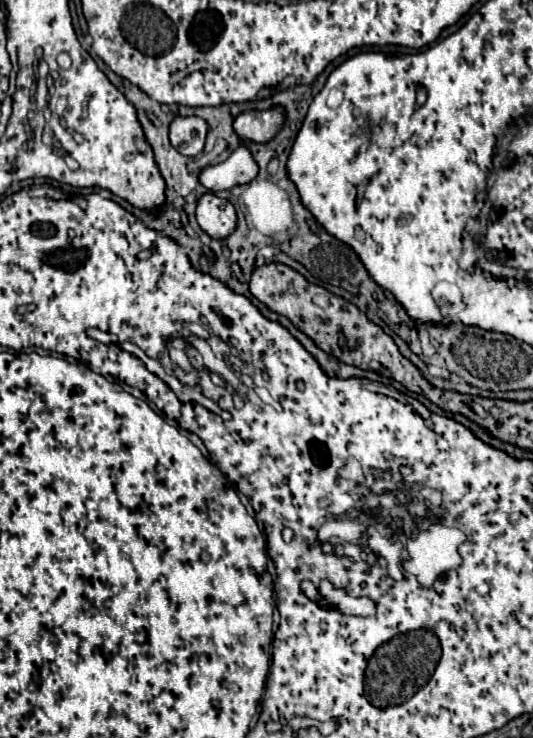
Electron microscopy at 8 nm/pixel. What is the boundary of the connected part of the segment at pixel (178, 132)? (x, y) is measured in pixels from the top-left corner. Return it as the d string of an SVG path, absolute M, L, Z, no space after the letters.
M188 116L188 118L176 118L170 124L170 142L172 146L184 154L184 156L198 156L204 148L208 124L198 118L198 116Z

